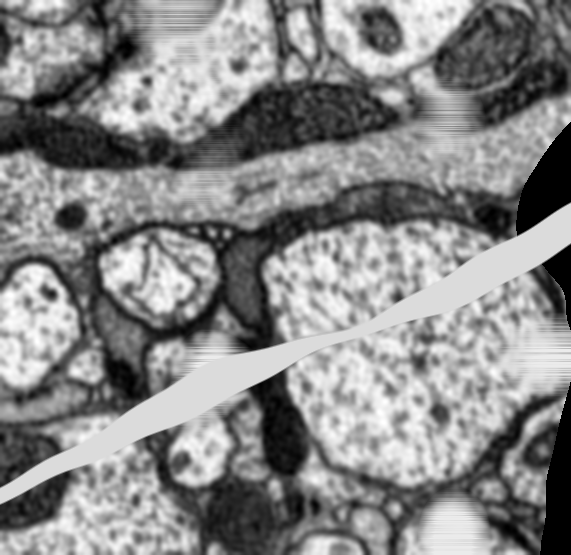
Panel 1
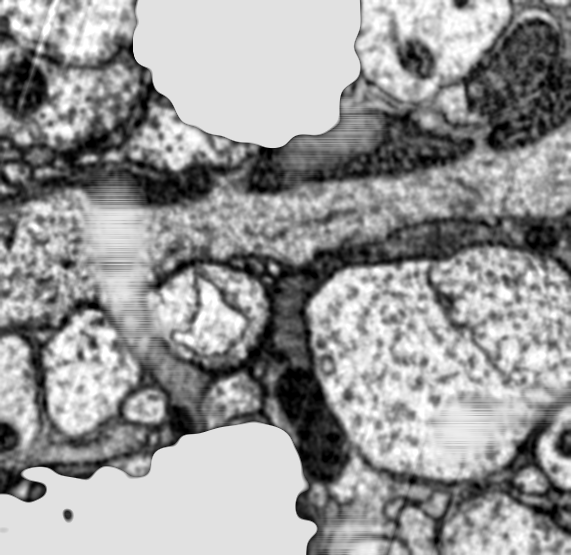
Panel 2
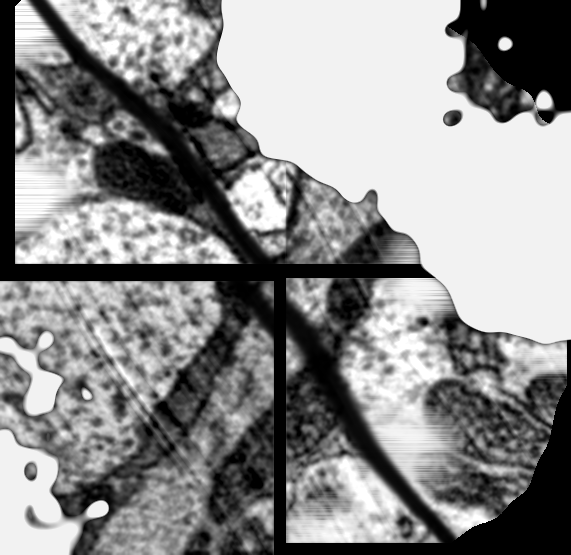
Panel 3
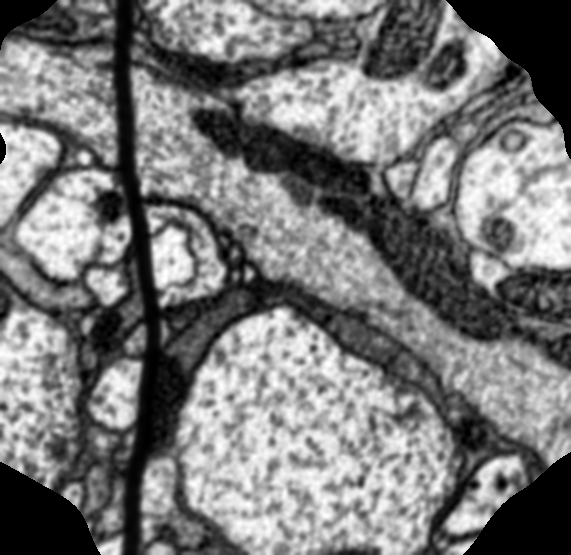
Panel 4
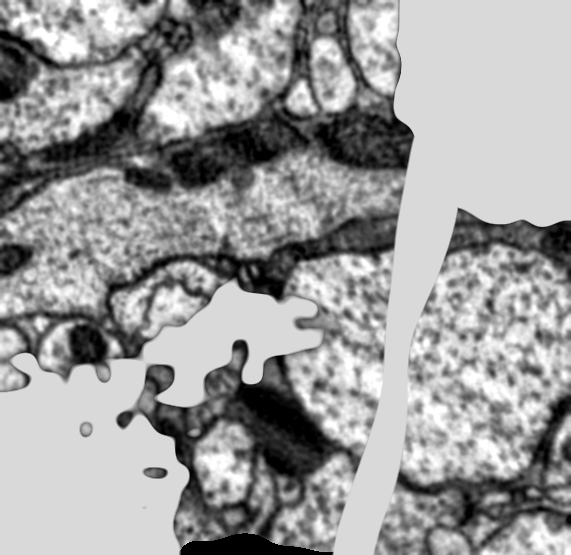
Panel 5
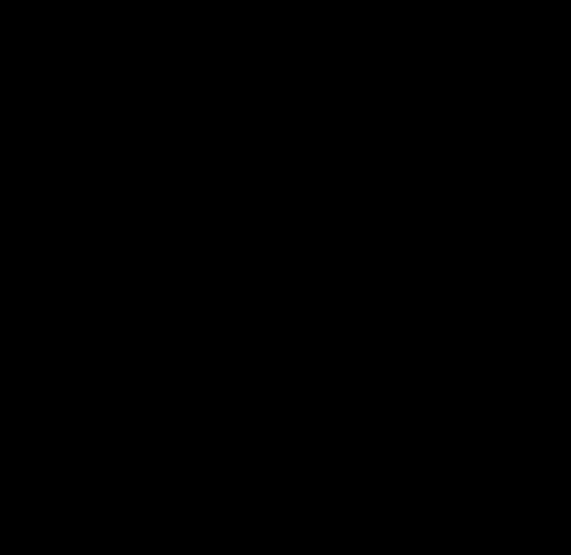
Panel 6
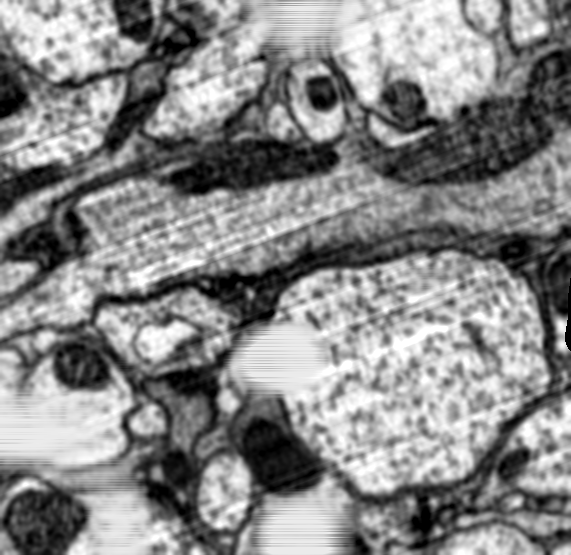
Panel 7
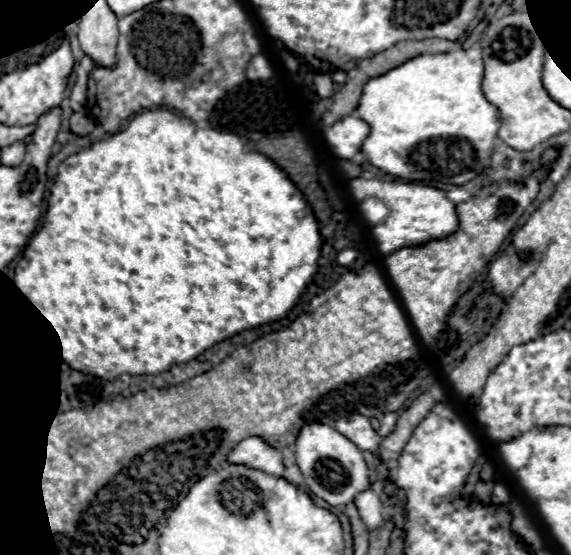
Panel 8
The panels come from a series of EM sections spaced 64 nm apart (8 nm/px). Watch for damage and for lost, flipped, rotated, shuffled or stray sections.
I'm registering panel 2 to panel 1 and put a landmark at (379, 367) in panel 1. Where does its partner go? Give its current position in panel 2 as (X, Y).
(422, 374)

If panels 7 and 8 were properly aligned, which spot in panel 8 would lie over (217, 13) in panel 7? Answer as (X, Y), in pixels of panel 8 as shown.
(463, 514)

